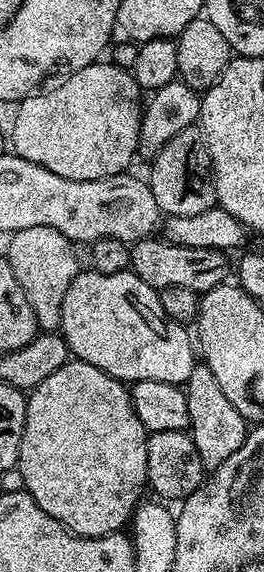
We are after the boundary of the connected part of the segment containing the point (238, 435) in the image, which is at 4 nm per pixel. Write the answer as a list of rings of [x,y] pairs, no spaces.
[[[202,361],[192,367],[190,377],[184,384],[187,393],[187,408],[190,412],[189,430],[203,465],[213,471],[230,454],[236,453],[245,441],[248,432],[248,421],[238,413],[226,398],[226,393],[219,388],[214,373]]]

